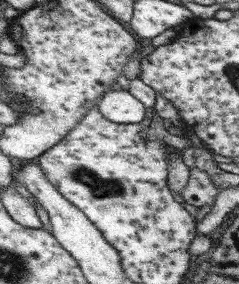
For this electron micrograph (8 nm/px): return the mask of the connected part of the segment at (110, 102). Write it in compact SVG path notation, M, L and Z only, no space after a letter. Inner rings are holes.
M123 88L108 91L100 99L99 110L117 124L138 124L147 117L147 107Z

